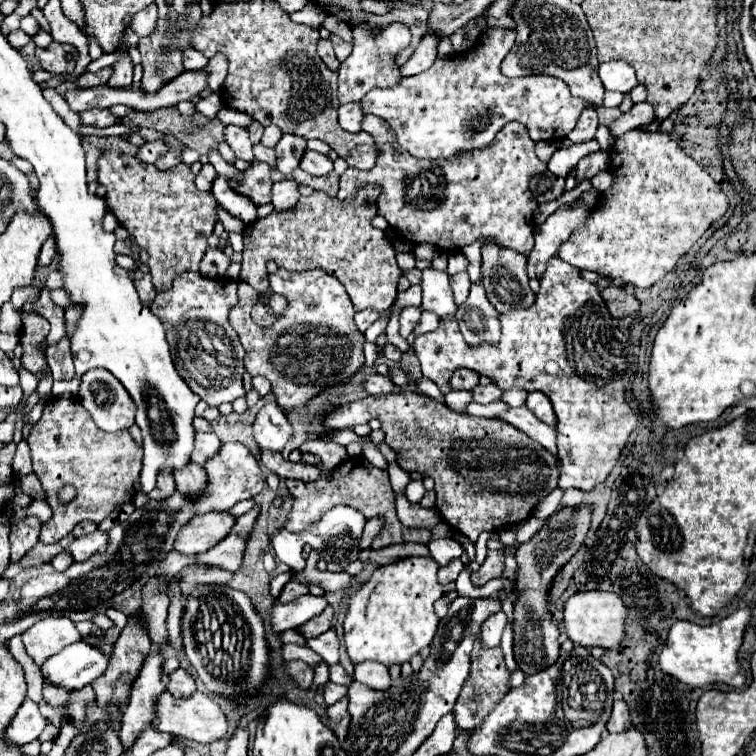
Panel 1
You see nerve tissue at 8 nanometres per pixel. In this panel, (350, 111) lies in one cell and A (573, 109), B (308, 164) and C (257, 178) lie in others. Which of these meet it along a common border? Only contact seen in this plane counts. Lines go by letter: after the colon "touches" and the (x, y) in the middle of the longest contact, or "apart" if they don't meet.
A: touches (362, 108)
B: apart
C: apart

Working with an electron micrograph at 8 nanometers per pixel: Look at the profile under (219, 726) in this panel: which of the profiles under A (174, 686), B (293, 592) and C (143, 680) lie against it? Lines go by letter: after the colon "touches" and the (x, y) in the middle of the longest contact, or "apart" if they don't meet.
A: touches (179, 697)
B: apart
C: touches (155, 707)

